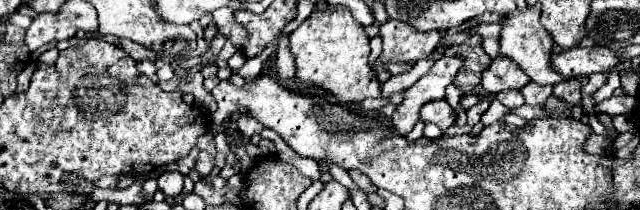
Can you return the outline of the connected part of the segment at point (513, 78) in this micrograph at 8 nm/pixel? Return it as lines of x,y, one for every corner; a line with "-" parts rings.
501,56
501,58
495,58
489,70
483,72
481,86
489,96
495,96
505,90
521,90
529,82
531,78
511,58

